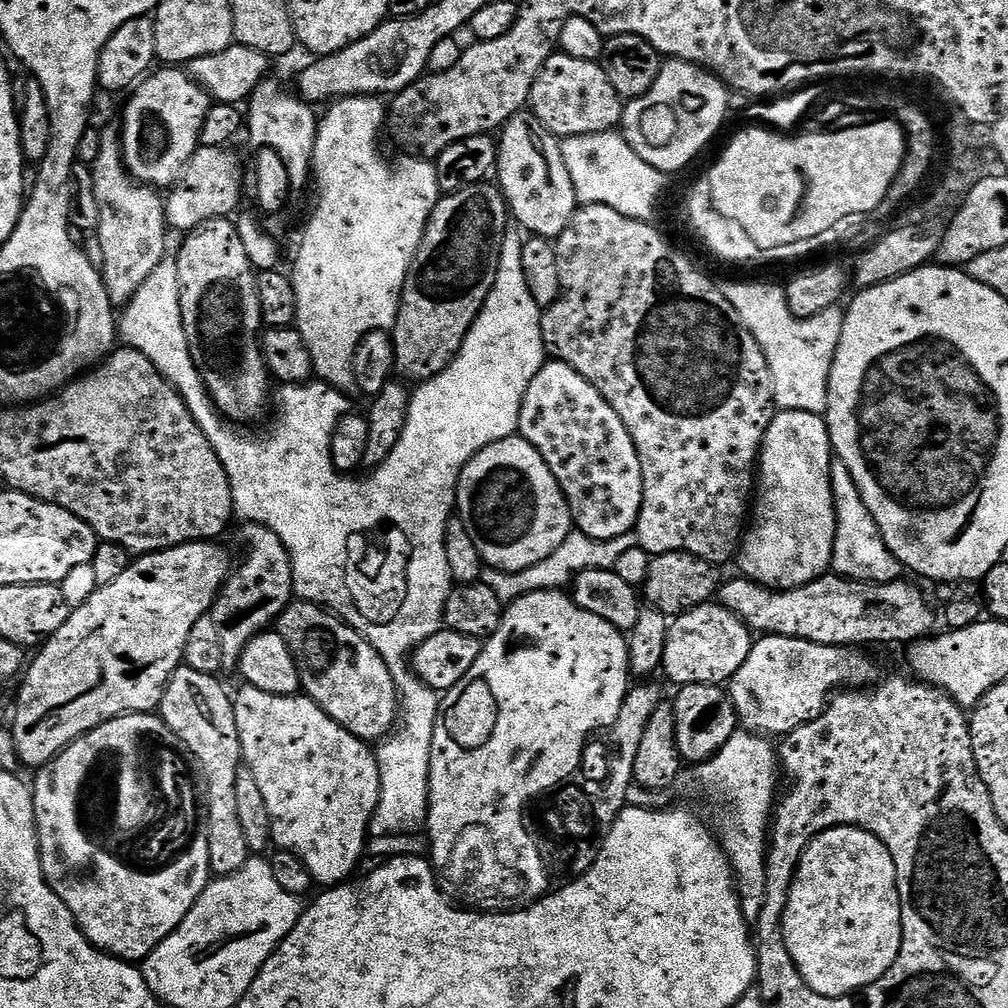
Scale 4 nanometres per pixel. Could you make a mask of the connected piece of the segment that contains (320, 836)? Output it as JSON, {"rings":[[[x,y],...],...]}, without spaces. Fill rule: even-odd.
{"rings":[[[247,686],[241,687],[241,689],[241,692],[235,693],[234,696],[236,729],[240,735],[240,755],[243,763],[254,774],[258,787],[262,789],[262,798],[266,798],[266,810],[270,810],[272,838],[275,847],[290,854],[298,854],[298,858],[302,858],[302,862],[306,862],[313,881],[317,885],[336,886],[341,882],[347,881],[344,879],[359,866],[364,852],[366,856],[366,845],[370,840],[372,815],[376,813],[376,808],[380,805],[380,771],[378,770],[375,751],[365,741],[359,740],[357,736],[350,734],[342,726],[338,726],[338,722],[334,722],[334,718],[327,716],[309,696],[303,694],[275,696],[274,694],[266,694],[266,690],[258,690],[257,688],[249,688]]]}

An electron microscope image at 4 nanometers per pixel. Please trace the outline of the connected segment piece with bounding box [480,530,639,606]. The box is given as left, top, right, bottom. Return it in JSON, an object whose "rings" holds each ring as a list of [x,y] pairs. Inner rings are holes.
{"rings":[[[573,530],[561,546],[554,550],[550,557],[538,562],[537,566],[527,567],[518,572],[498,571],[497,568],[483,567],[480,582],[489,586],[505,606],[524,597],[528,593],[560,590],[567,587],[578,574],[586,570],[613,569],[619,555],[627,550],[639,547],[635,531],[627,532],[616,539],[594,540],[579,530]]]}

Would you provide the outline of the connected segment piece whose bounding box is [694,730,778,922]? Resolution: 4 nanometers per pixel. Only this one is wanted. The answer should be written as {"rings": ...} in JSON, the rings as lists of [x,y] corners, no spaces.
{"rings":[[[738,730],[728,739],[726,746],[718,750],[703,764],[695,765],[696,780],[704,792],[725,800],[724,821],[720,824],[719,835],[722,837],[722,847],[728,860],[732,863],[732,871],[736,877],[736,887],[740,893],[740,906],[744,910],[744,918],[755,922],[760,916],[762,902],[766,894],[766,870],[764,861],[768,855],[768,819],[772,816],[772,803],[776,800],[776,776],[778,780],[778,752],[771,739],[747,730]]]}

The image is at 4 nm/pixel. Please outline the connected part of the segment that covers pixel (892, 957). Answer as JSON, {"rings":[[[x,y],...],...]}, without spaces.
{"rings":[[[831,828],[808,841],[807,844],[803,845],[801,852],[804,853],[801,854],[800,860],[798,856],[795,861],[792,883],[788,885],[787,904],[781,913],[783,940],[786,942],[787,952],[798,970],[798,974],[802,974],[802,978],[810,986],[810,990],[814,990],[823,996],[851,996],[863,992],[871,984],[878,982],[878,978],[882,978],[886,974],[886,970],[890,970],[890,966],[894,966],[902,946],[906,908],[902,903],[900,892],[896,888],[894,858],[890,858],[890,850],[886,850],[886,846],[881,840],[874,838],[874,834],[870,834],[861,828]]]}

